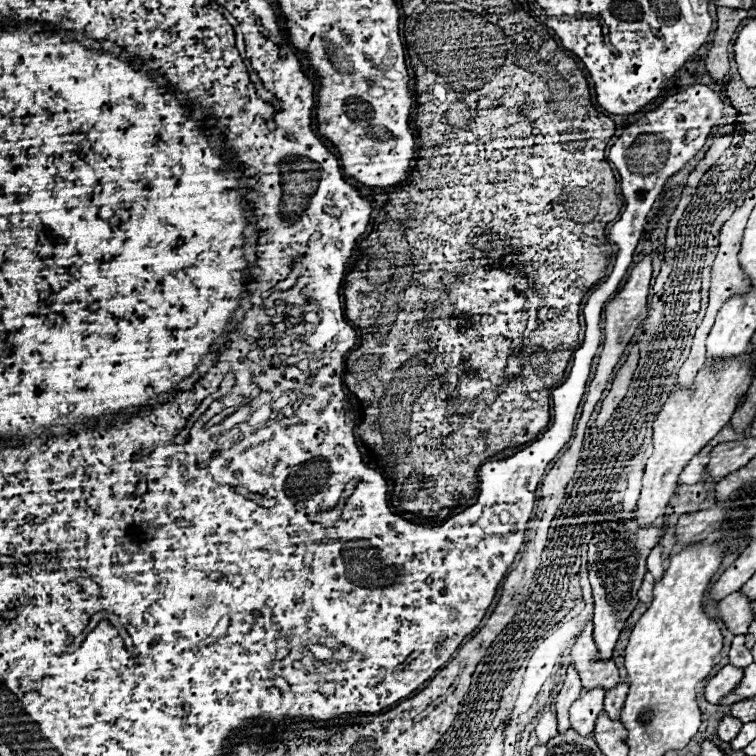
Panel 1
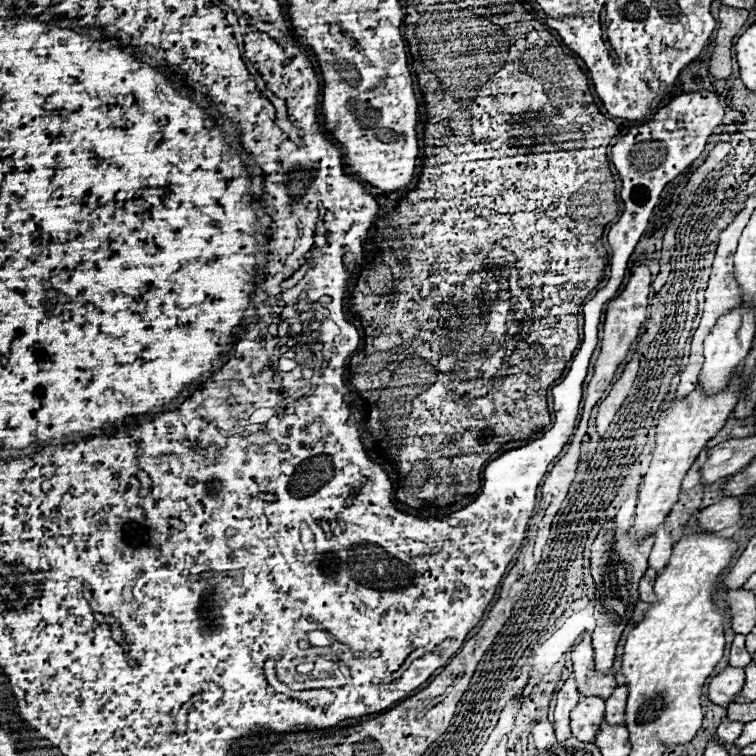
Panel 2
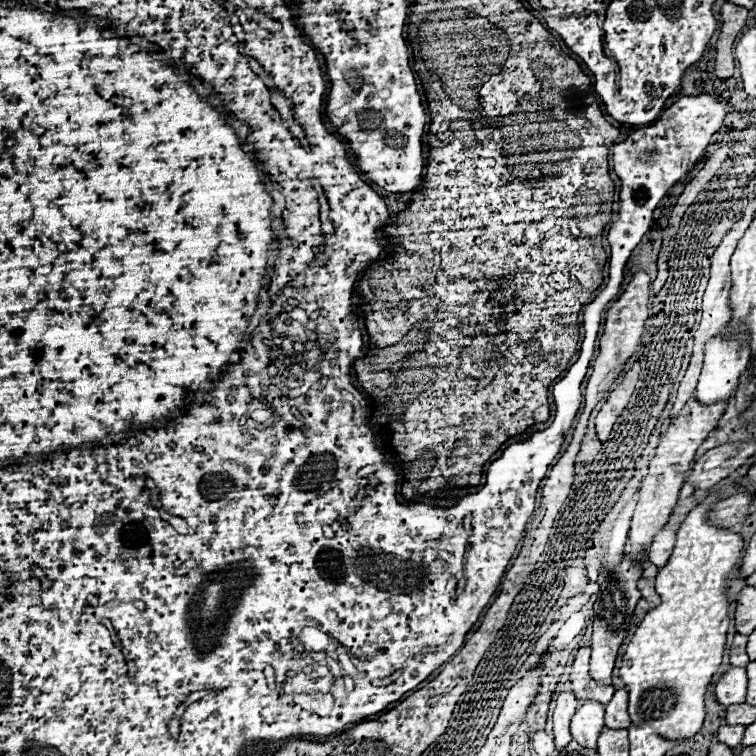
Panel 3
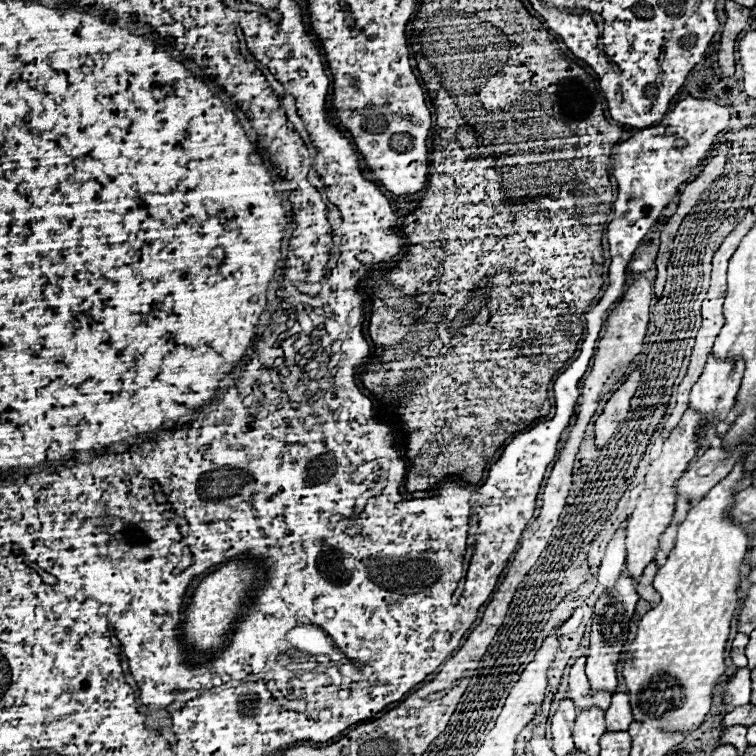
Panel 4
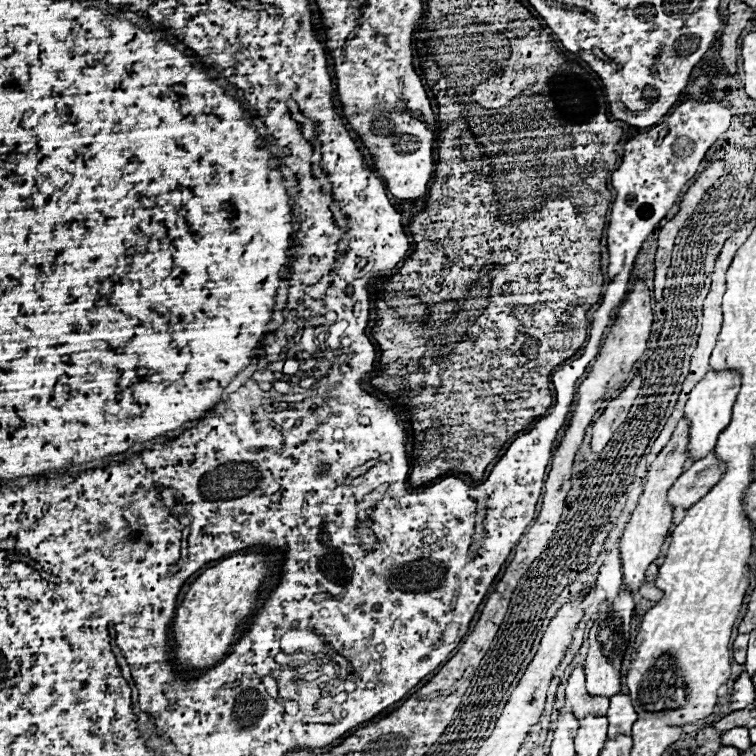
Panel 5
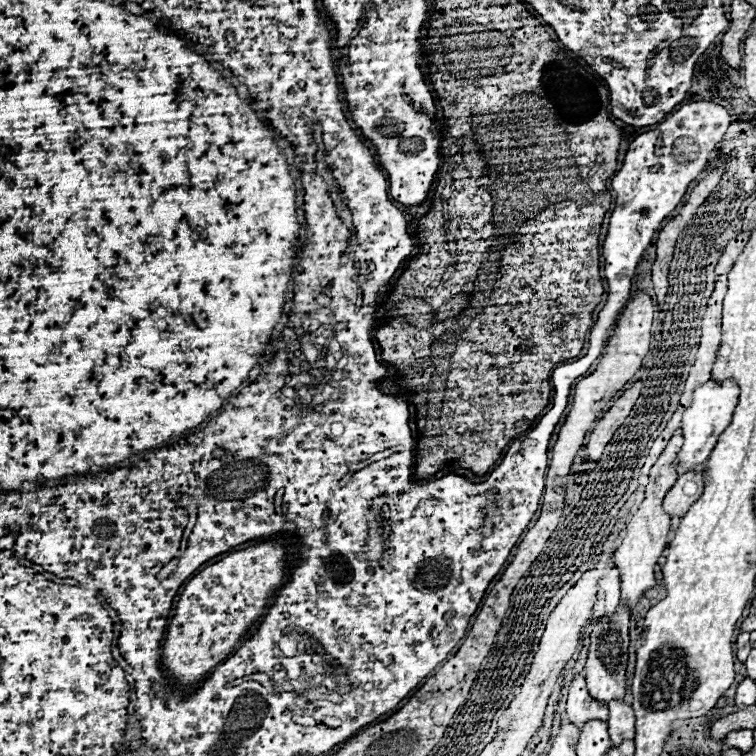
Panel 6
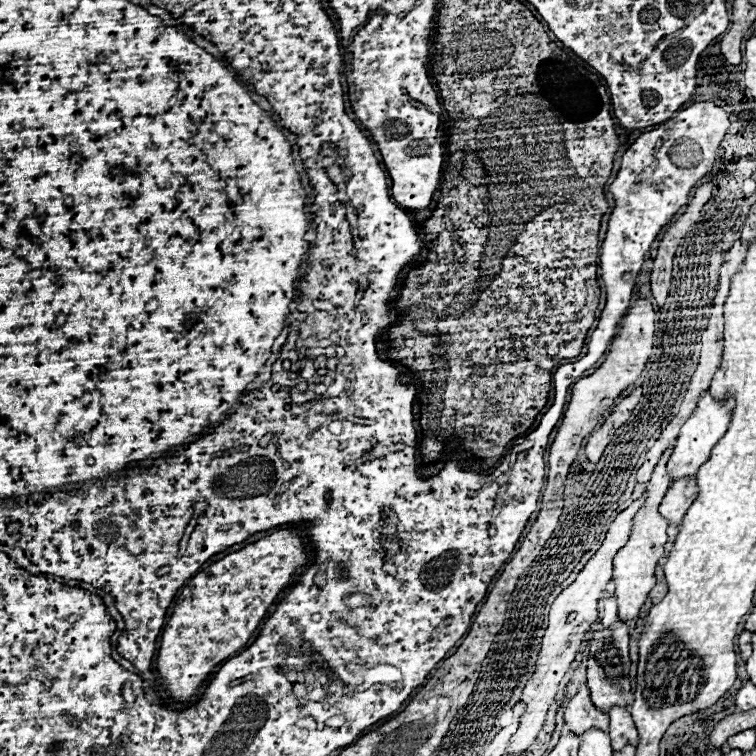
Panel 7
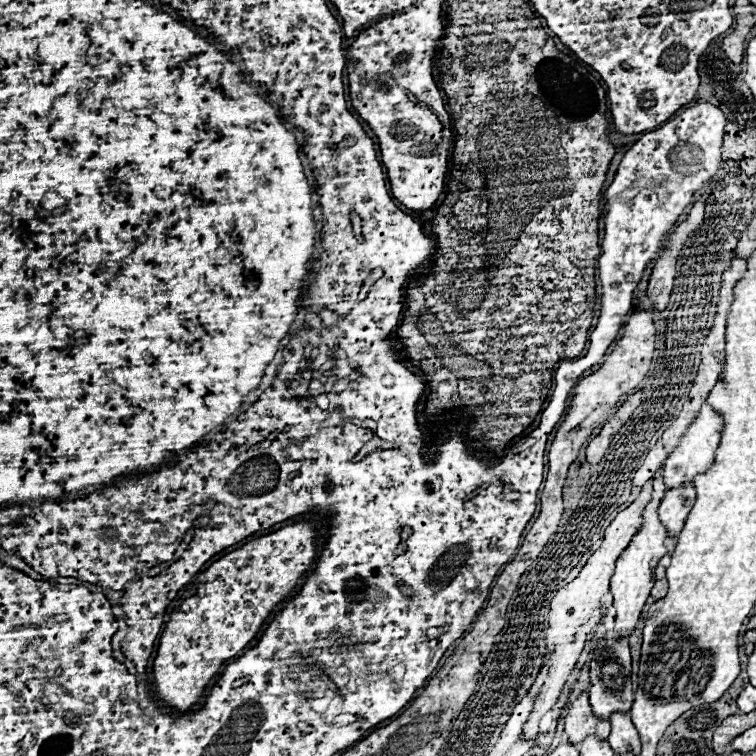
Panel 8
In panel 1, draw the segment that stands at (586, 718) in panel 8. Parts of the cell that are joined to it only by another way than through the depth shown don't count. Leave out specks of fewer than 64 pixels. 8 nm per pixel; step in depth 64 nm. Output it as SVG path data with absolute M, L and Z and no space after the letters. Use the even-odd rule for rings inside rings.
M582 634L578 636L576 644L572 646L572 658L574 658L574 666L582 678L584 688L602 686L604 690L608 690L618 684L620 676L618 676L616 664L612 660L602 662L598 656L596 644L582 638Z

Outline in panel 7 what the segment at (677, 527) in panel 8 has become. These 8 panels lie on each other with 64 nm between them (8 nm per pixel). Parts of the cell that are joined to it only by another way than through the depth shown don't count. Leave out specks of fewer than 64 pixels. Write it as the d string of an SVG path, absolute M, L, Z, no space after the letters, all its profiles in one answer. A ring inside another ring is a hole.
M694 476L676 480L668 488L668 492L660 504L662 516L666 516L666 520L670 520L672 524L678 526L682 522L682 518L686 516L686 510L690 508L690 504L696 500L696 496L698 496L698 484L696 484Z

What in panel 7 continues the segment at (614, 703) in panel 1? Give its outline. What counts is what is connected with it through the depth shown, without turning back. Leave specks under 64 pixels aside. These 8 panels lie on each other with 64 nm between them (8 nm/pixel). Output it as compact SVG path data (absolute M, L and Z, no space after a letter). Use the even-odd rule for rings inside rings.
M610 708L610 738L612 748L622 750L626 744L638 744L638 732L632 722L632 714L628 708Z

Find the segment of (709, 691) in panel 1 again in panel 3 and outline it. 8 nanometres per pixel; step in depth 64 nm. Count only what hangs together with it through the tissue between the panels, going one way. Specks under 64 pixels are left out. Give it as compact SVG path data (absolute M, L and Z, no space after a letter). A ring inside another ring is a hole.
M730 668L716 684L714 698L722 706L742 704L746 700L746 668Z

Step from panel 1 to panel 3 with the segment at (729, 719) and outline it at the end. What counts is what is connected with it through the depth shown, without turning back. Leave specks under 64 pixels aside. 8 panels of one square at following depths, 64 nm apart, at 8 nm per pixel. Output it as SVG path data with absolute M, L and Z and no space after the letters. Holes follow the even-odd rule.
M724 724L724 726L718 728L718 740L720 740L722 744L740 746L742 736L744 736L744 726L738 726L738 724L736 724L736 726L728 726L728 724Z

